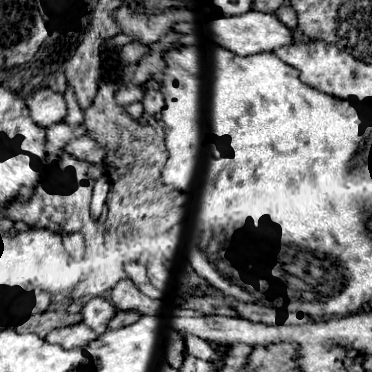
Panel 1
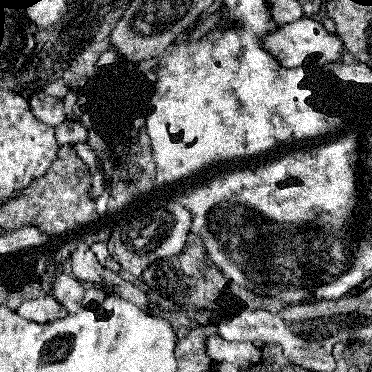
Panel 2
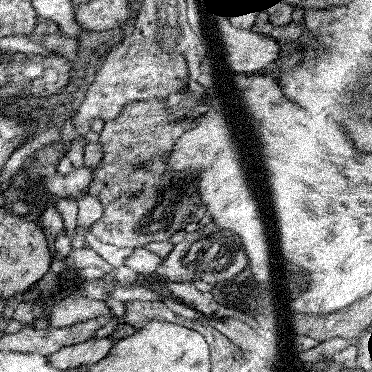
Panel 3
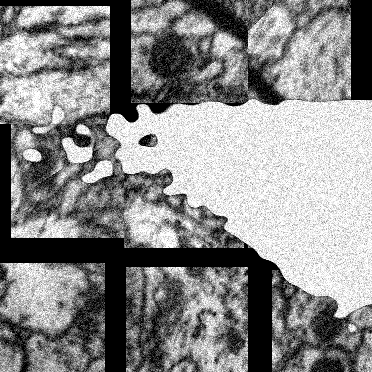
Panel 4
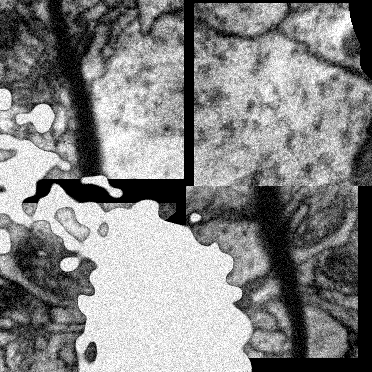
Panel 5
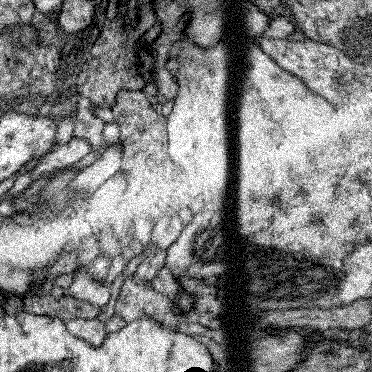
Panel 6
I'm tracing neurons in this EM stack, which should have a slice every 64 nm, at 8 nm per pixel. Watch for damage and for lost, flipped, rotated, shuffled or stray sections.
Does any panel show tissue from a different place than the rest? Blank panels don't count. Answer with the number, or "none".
4

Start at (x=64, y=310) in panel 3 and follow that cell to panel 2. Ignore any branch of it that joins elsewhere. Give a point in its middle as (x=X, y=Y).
(x=69, y=292)

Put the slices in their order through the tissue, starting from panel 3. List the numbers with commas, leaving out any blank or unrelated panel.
3, 6, 5, 1, 2

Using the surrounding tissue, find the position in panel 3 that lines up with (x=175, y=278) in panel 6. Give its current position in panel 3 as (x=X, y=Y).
(x=168, y=287)

